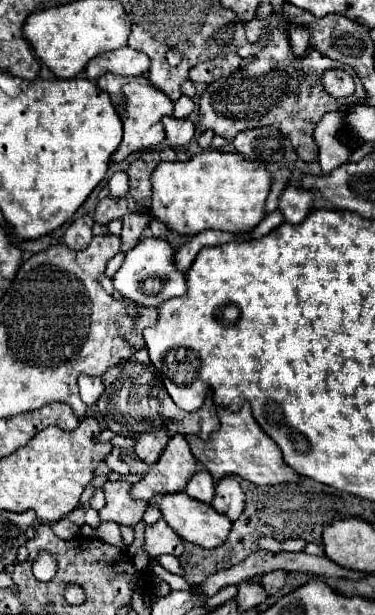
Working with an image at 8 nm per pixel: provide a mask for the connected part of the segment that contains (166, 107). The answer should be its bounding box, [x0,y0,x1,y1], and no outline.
[96,75,174,161]

